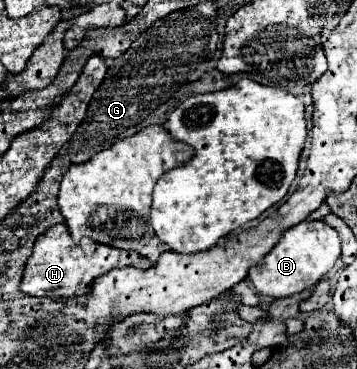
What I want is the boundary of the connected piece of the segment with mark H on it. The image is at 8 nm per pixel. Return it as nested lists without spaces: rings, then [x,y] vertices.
[[[52,225],[42,233],[32,247],[32,255],[28,257],[20,281],[20,291],[34,297],[72,297],[72,295],[86,295],[88,285],[110,269],[120,267],[150,267],[152,263],[138,255],[138,253],[126,253],[122,249],[110,249],[108,245],[98,245],[96,241],[82,239],[80,243],[72,243],[70,233],[66,225]]]

